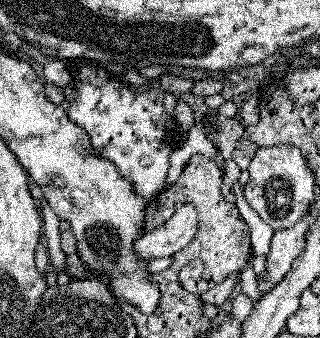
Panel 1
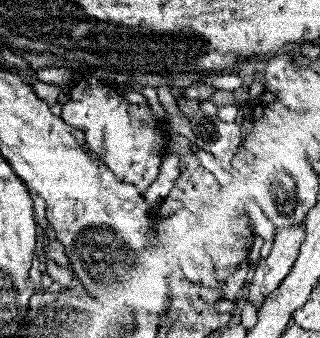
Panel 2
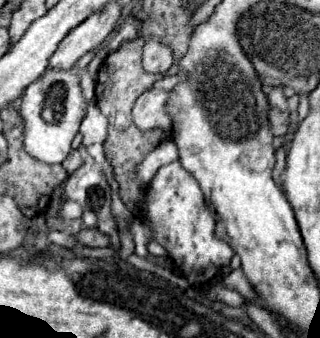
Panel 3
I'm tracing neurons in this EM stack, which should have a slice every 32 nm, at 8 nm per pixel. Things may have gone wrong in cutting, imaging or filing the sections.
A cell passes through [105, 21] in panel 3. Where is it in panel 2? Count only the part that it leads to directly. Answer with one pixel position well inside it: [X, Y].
[287, 243]

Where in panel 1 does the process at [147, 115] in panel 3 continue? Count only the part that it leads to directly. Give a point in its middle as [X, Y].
[174, 236]

